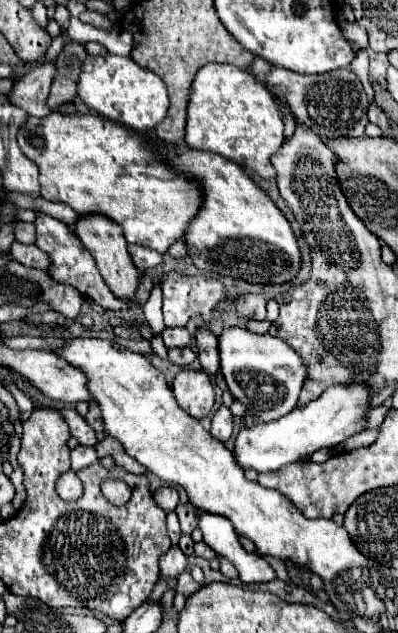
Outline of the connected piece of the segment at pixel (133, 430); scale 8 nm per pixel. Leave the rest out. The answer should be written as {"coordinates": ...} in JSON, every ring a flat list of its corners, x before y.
{"coordinates":[[92,337,68,339,62,347,52,349,52,353,86,375,86,387,102,409,104,431,118,439,132,459,158,479,182,485,190,503,198,509,228,517,238,535,256,543,260,555,274,555,292,559,298,565,308,565,308,569,326,583,330,601,348,613,346,597,342,597,340,591,342,577,352,567,370,567,370,561,354,549,344,527,332,519,306,519,278,491,248,481,244,471,234,465,232,453,194,417,178,409,164,375,144,355]]}

